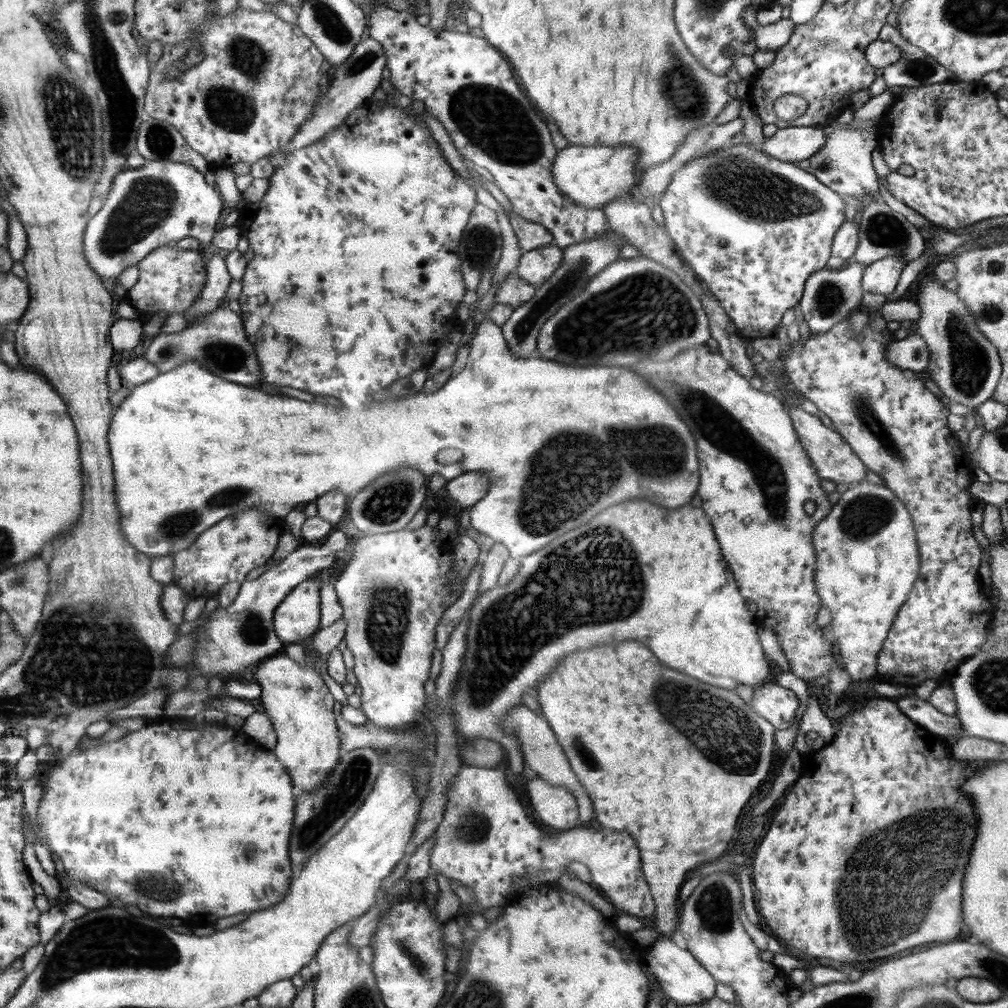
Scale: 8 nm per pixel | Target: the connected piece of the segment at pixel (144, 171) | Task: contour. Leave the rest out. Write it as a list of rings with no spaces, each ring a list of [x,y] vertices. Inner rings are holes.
[[[146,160],[139,168],[129,167],[122,169],[111,182],[111,187],[102,209],[86,225],[83,238],[83,249],[90,268],[110,285],[118,275],[128,266],[138,264],[153,250],[192,236],[206,248],[212,243],[217,231],[216,222],[222,212],[223,198],[220,193],[210,186],[202,173],[199,173],[191,164],[183,162],[164,162]]]

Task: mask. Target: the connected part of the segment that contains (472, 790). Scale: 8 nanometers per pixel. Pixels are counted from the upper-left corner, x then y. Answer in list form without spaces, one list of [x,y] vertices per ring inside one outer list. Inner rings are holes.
[[[463,763],[456,778],[449,782],[445,813],[434,833],[435,844],[431,847],[430,855],[431,874],[444,874],[454,885],[468,886],[476,898],[476,902],[472,904],[474,909],[486,912],[498,906],[504,907],[525,888],[556,884],[554,876],[560,878],[572,862],[582,862],[590,869],[592,885],[616,906],[618,913],[639,918],[655,914],[655,902],[642,872],[639,848],[627,831],[612,831],[605,827],[594,830],[588,826],[562,832],[560,836],[548,836],[526,816],[516,789],[506,782],[504,772],[495,768]]]

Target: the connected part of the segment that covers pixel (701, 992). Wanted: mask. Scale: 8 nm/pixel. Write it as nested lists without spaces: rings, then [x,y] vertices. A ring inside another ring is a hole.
[[[658,937],[649,948],[649,951],[644,949],[643,956],[646,962],[646,967],[656,978],[666,999],[671,998],[680,1002],[682,1005],[700,1004],[702,1001],[710,1000],[716,994],[716,980],[714,977],[694,958],[694,955],[688,949],[682,949],[668,937]]]

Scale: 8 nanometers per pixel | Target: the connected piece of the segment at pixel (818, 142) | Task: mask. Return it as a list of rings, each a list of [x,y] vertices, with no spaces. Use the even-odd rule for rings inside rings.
[[[780,127],[776,133],[764,143],[752,145],[768,156],[784,162],[800,162],[808,160],[822,145],[826,143],[823,127]]]

